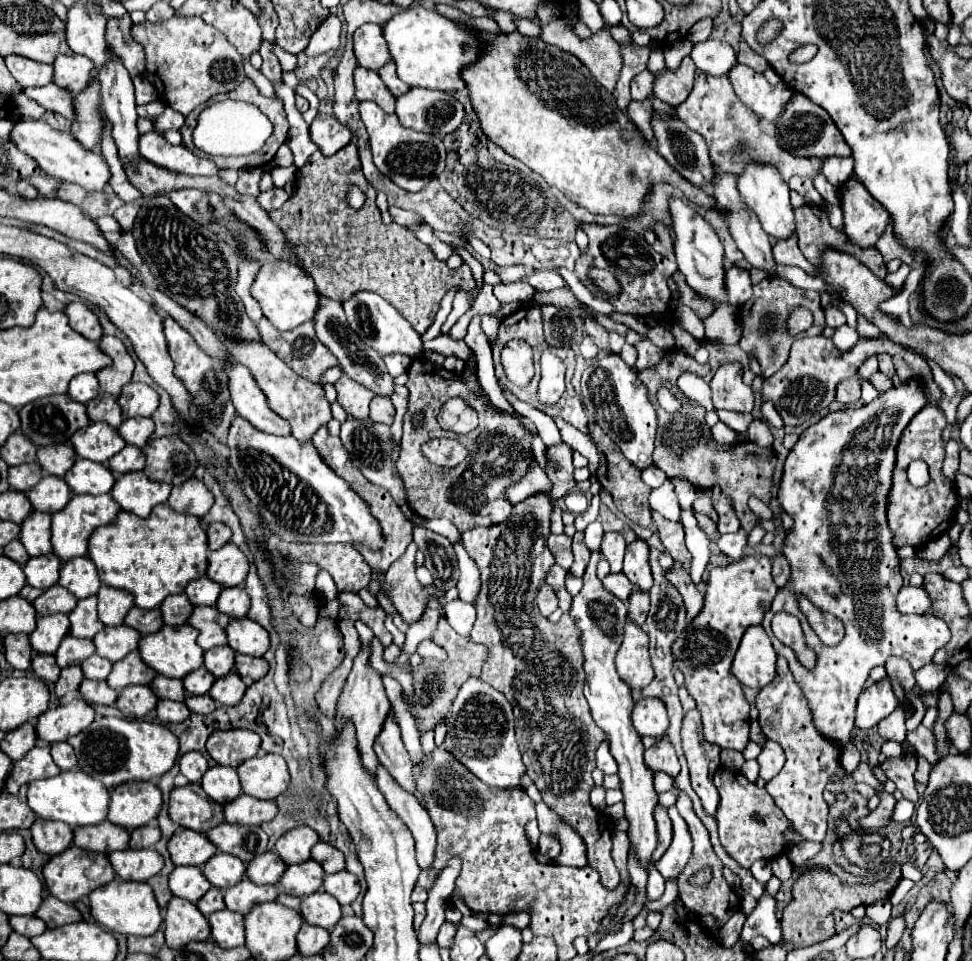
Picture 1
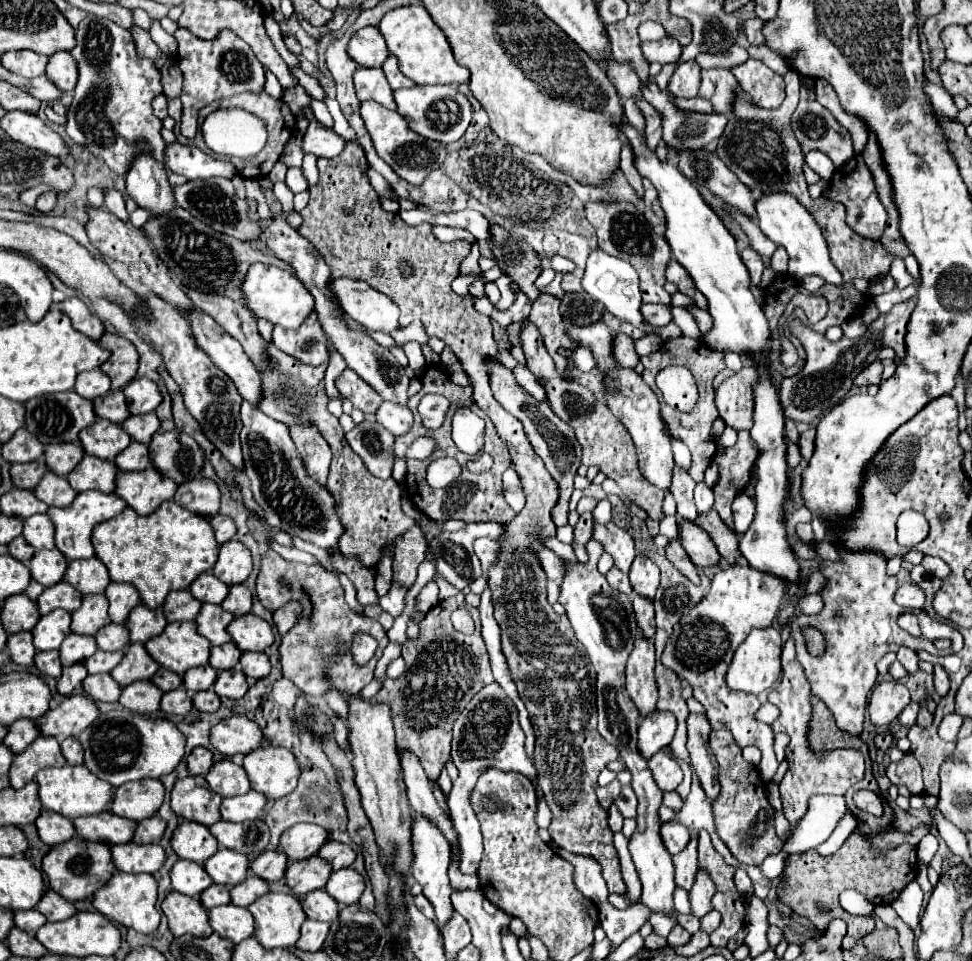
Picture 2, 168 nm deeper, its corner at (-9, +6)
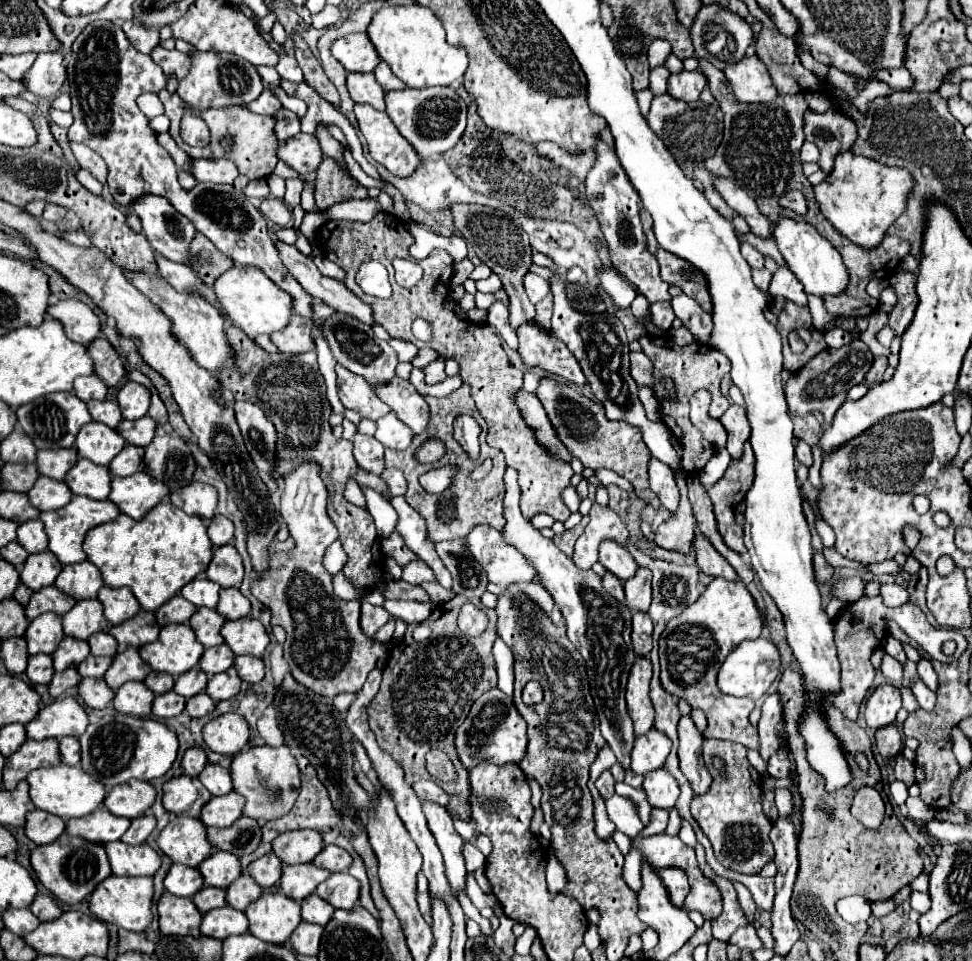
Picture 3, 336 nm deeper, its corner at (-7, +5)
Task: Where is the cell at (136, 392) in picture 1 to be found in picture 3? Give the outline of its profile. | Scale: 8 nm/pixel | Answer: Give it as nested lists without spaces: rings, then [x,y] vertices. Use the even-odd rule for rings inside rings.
[[[125,381],[117,395],[117,401],[119,401],[119,407],[121,407],[125,419],[139,419],[149,409],[151,391],[139,383]]]

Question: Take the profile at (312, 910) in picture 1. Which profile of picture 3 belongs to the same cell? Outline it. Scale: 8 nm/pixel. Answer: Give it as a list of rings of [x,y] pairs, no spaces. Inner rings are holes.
[[[309,895],[307,899],[301,901],[301,917],[303,921],[309,921],[309,923],[325,925],[327,923],[325,919],[331,919],[333,911],[335,909],[325,899],[319,899],[319,895]]]

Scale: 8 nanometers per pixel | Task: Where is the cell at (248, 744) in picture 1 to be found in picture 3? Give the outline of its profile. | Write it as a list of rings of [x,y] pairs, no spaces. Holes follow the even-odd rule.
[[[225,713],[203,727],[203,739],[211,751],[235,755],[249,743],[249,725],[241,715]]]

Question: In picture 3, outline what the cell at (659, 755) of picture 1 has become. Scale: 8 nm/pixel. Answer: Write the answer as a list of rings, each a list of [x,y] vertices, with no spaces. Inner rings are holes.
[[[661,767],[659,771],[647,773],[645,781],[643,781],[643,789],[647,793],[651,807],[669,809],[675,805],[675,801],[679,797],[679,783],[665,767]]]

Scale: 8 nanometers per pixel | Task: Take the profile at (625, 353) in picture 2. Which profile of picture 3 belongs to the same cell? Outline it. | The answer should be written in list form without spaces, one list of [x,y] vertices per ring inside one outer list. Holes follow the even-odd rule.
[[[631,351],[631,377],[637,381],[637,385],[651,387],[651,373],[653,363],[649,361],[649,357],[641,351]]]

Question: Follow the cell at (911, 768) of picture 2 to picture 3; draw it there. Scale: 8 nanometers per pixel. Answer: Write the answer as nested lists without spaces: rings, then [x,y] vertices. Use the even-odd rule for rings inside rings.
[[[897,755],[895,759],[895,777],[899,781],[903,781],[907,787],[911,787],[915,783],[915,767],[911,761],[907,761],[903,755]]]

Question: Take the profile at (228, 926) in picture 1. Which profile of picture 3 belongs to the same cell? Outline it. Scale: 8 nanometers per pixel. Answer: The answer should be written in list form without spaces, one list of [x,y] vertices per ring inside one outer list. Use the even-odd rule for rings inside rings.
[[[229,905],[221,909],[213,909],[211,913],[205,913],[201,921],[201,933],[217,939],[243,935],[247,933],[247,929],[249,929],[249,923],[245,913],[241,913],[239,909],[231,909]]]

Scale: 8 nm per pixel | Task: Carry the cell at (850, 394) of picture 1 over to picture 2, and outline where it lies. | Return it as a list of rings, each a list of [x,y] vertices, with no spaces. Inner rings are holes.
[[[875,360],[871,366],[867,366],[867,368],[855,378],[855,384],[857,384],[857,386],[881,384],[881,374],[883,374],[883,364],[881,364],[879,360]]]

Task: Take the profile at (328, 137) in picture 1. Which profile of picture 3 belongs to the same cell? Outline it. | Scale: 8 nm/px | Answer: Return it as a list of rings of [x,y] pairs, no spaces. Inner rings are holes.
[[[299,133],[291,137],[289,141],[281,141],[277,147],[277,157],[283,159],[287,165],[291,165],[303,179],[313,177],[321,159],[323,151],[319,145],[319,139],[315,135]]]

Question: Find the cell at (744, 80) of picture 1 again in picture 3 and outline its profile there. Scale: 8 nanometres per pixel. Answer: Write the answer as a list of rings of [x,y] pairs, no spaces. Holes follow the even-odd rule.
[[[753,55],[725,69],[733,93],[743,103],[771,103],[779,93],[767,67]]]

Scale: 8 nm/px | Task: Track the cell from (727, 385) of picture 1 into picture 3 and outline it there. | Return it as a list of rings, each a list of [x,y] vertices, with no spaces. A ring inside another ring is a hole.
[[[731,403],[729,409],[719,417],[721,425],[725,427],[729,439],[727,439],[727,451],[733,459],[739,459],[743,453],[743,443],[749,439],[749,423],[745,417],[745,409],[741,405]]]

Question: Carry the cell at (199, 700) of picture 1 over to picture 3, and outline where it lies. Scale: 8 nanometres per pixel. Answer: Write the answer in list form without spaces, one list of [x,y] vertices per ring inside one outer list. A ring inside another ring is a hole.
[[[199,693],[199,695],[193,695],[191,699],[187,699],[185,709],[191,717],[207,717],[207,715],[213,713],[215,701],[207,693]]]

